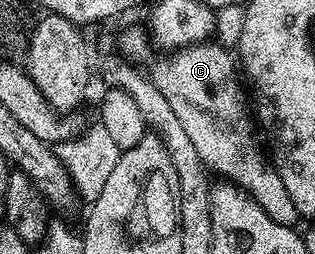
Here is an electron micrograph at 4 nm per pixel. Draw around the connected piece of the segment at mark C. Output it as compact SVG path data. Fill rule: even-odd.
M209 40L160 57L164 58L158 59L150 71L152 83L158 92L162 92L162 96L166 96L166 104L174 108L174 116L178 116L182 129L186 136L190 136L205 167L213 175L220 174L216 176L223 181L247 190L249 196L270 216L270 220L274 220L274 224L295 227L298 215L294 200L290 200L290 192L286 192L286 184L282 184L282 176L278 176L269 155L260 151L252 135L254 122L250 117L249 103L248 106L244 103L246 90L233 51Z

